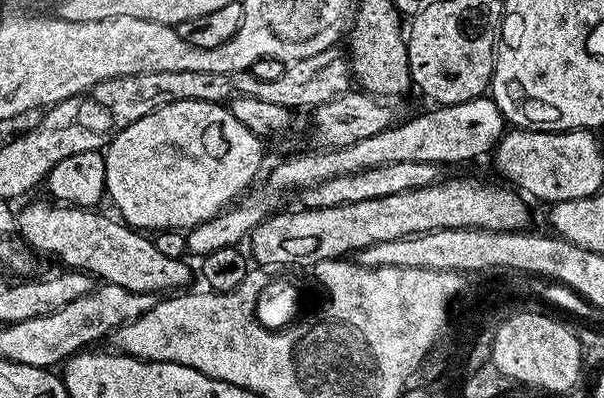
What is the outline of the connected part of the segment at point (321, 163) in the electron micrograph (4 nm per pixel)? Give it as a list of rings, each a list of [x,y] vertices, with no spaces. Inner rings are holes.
[[[489,95],[474,97],[465,103],[431,107],[428,113],[409,117],[377,135],[369,135],[369,139],[349,143],[349,147],[320,148],[315,151],[319,153],[299,153],[296,157],[285,158],[268,175],[263,189],[257,190],[253,197],[246,196],[243,199],[246,200],[241,205],[227,207],[208,221],[186,230],[187,253],[195,256],[195,259],[202,259],[205,255],[209,255],[209,251],[217,251],[220,247],[236,247],[246,242],[251,230],[257,228],[263,218],[278,206],[275,204],[278,203],[282,193],[291,193],[294,189],[302,191],[324,182],[325,179],[365,171],[369,167],[377,167],[385,163],[433,163],[443,167],[463,165],[466,161],[475,161],[478,157],[485,156],[486,153],[488,156],[499,144],[505,132],[501,111]]]

